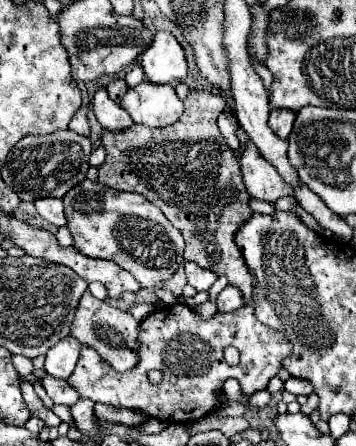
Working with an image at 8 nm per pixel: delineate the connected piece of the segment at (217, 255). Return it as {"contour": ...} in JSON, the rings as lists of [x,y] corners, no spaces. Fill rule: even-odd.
{"contour":[[[190,89],[190,93],[184,99],[184,113],[182,117],[168,127],[160,129],[148,129],[144,125],[132,123],[128,129],[120,133],[112,133],[108,129],[102,131],[102,147],[106,149],[106,161],[98,167],[98,183],[116,191],[132,191],[144,195],[148,201],[152,201],[166,219],[182,231],[186,241],[184,259],[194,261],[196,265],[202,265],[216,275],[226,275],[232,285],[236,285],[244,301],[252,301],[252,275],[248,273],[248,267],[244,263],[244,257],[240,249],[236,247],[234,235],[236,229],[240,229],[242,221],[248,221],[252,217],[250,207],[250,195],[242,183],[242,171],[236,153],[226,145],[216,119],[224,111],[226,99],[220,93],[214,93],[210,89]]]}

